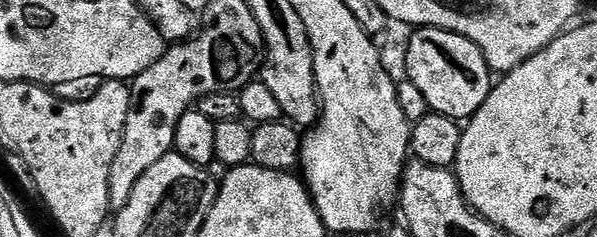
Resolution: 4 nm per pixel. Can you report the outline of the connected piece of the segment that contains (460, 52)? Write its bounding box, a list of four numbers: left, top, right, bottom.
[406,27,493,123]

